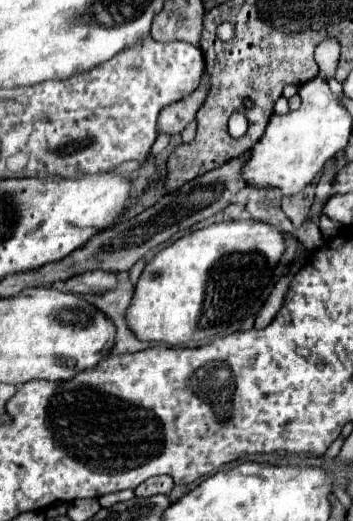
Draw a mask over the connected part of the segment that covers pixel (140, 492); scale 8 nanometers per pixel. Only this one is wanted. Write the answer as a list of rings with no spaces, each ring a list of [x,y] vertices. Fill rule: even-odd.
[[[153,476],[135,488],[135,496],[147,498],[147,496],[155,496],[155,494],[169,494],[173,490],[173,486],[175,486],[175,482],[169,476]]]

